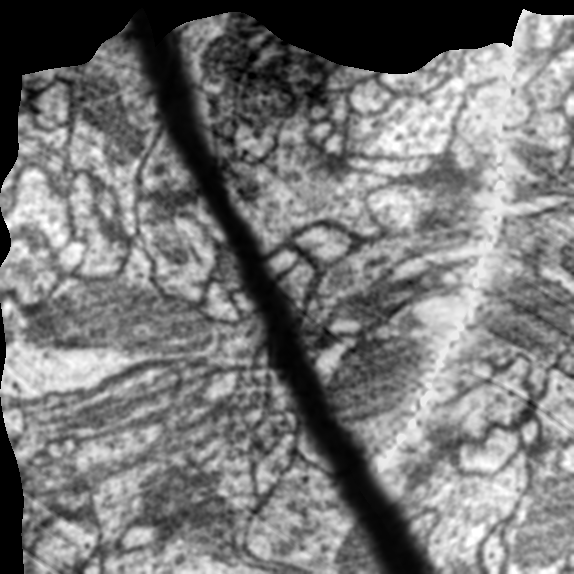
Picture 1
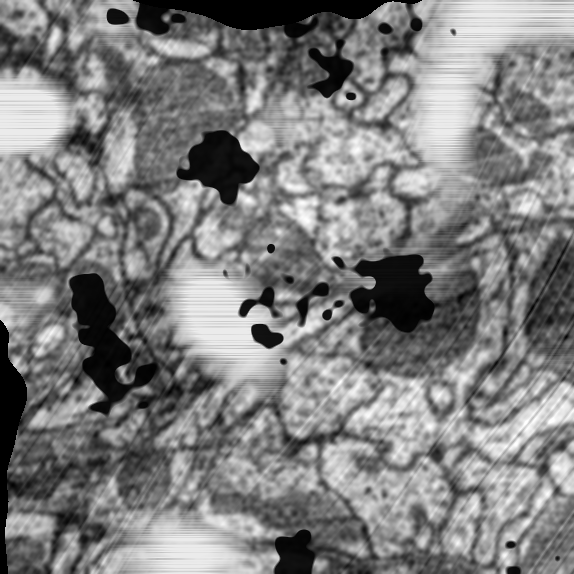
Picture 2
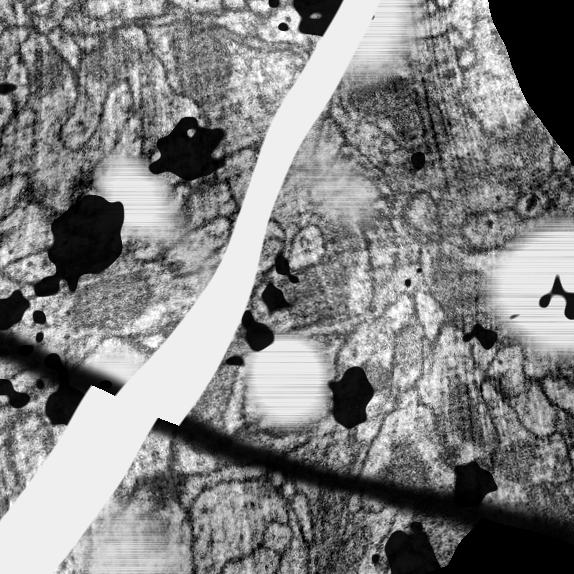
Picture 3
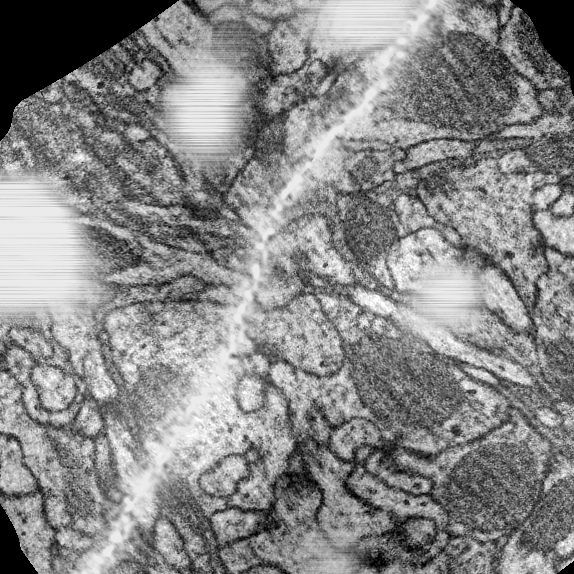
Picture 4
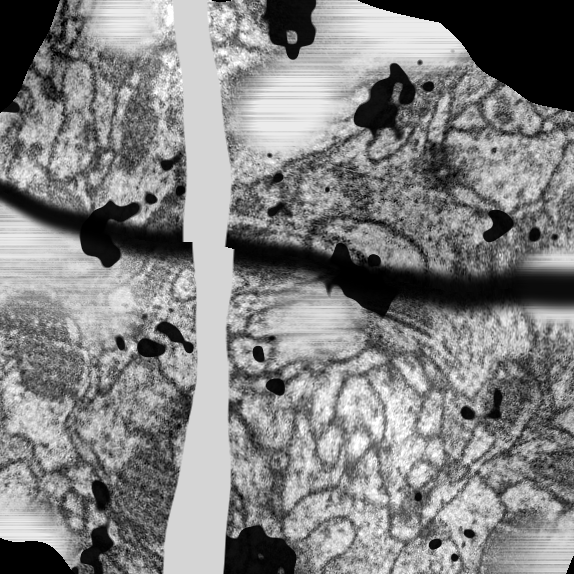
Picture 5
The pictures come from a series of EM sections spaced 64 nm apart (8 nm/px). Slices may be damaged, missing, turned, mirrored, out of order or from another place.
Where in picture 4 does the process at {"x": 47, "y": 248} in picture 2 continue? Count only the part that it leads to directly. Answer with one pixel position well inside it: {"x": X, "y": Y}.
{"x": 289, "y": 42}

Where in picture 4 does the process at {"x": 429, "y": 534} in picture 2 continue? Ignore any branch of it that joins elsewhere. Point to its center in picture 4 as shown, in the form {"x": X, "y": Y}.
{"x": 223, "y": 482}

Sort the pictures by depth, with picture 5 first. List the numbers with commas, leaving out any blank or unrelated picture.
5, 3, 1, 4, 2

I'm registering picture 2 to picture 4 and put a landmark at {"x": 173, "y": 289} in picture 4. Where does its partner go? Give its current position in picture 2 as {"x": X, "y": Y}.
{"x": 201, "y": 453}

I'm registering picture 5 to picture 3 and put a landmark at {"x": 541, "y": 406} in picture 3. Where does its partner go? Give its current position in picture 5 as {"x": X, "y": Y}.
{"x": 68, "y": 89}

